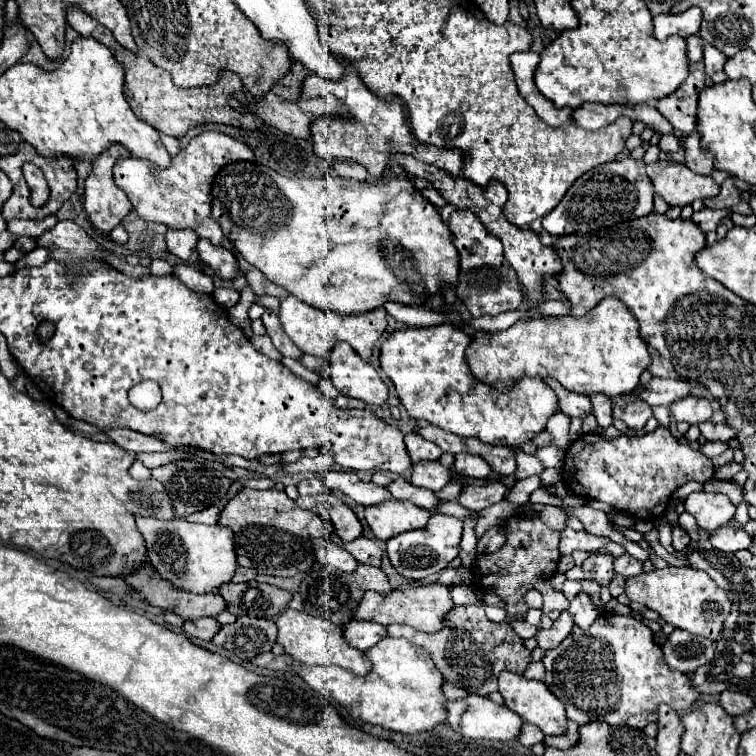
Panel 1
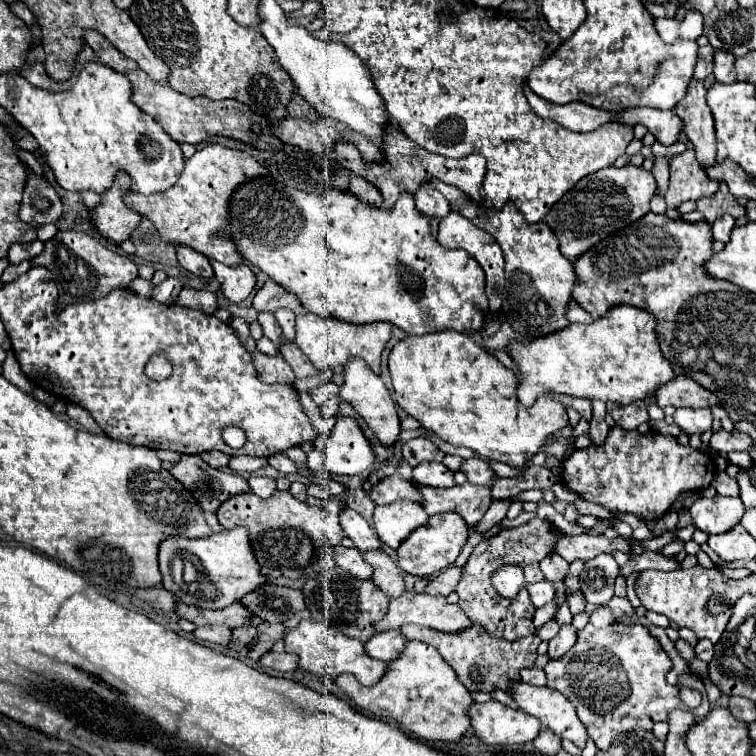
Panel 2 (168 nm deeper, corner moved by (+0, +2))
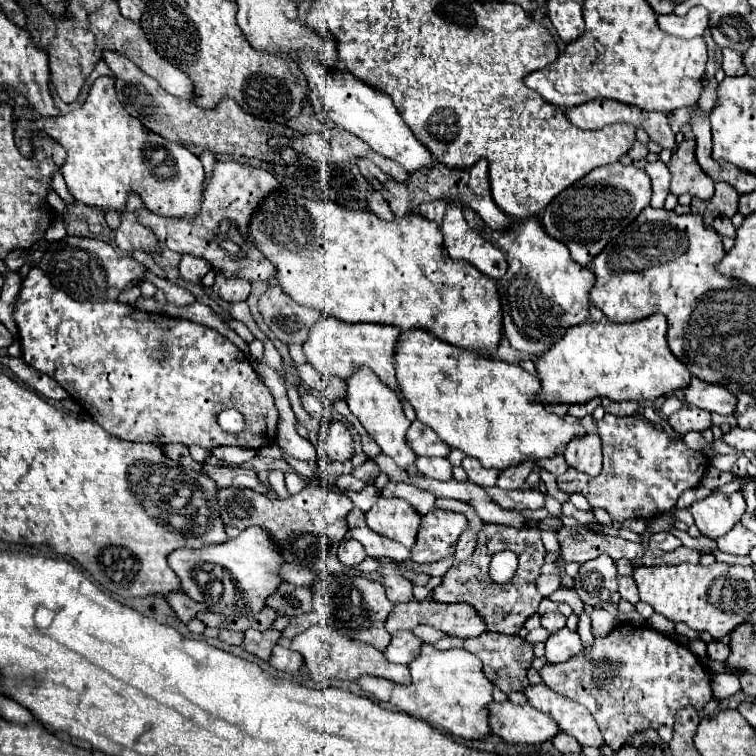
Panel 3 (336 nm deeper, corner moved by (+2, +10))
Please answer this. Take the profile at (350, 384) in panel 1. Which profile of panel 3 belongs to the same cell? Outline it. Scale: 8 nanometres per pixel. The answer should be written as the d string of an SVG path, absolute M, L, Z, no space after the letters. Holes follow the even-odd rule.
M360 367L348 381L348 407L350 411L360 419L362 427L368 431L368 435L378 443L382 453L390 455L398 467L410 467L416 461L414 451L406 445L406 431L410 427L410 421L406 419L402 411L402 401L398 395L388 389L368 367Z

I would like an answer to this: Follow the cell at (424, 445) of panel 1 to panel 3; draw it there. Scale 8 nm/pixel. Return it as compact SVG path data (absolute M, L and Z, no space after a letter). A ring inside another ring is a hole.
M418 419L412 421L406 439L416 455L422 455L422 457L448 457L450 455L450 447L442 443L438 435Z

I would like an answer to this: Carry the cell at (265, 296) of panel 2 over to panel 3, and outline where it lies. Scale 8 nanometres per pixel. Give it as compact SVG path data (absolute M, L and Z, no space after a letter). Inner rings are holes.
M270 285L258 305L264 323L284 345L304 345L310 329L322 317L316 309L308 309L292 301L278 285Z

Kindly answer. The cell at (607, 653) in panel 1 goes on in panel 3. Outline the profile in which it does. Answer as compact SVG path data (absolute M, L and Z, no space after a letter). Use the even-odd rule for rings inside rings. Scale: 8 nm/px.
M632 623L616 625L610 635L594 641L592 651L582 651L566 663L546 665L540 677L556 693L582 703L614 751L626 745L634 733L662 725L672 727L678 709L692 705L702 711L712 699L710 673L688 647L664 633Z

